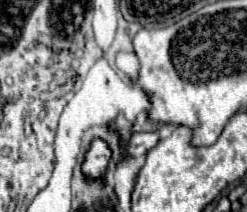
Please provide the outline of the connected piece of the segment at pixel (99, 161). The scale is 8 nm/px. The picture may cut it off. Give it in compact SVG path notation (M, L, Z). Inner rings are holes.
M94 139L90 151L86 153L86 159L82 163L82 171L88 177L100 177L108 165L110 159L110 149L102 139Z

